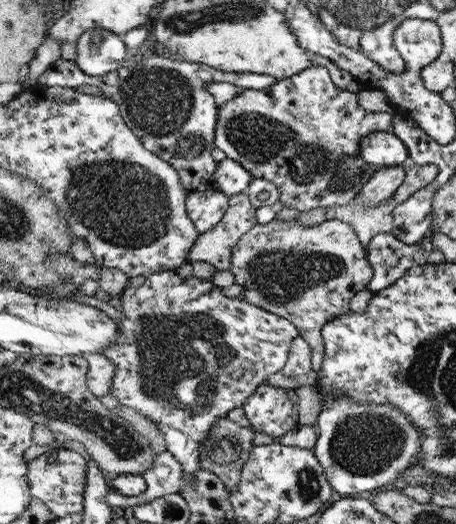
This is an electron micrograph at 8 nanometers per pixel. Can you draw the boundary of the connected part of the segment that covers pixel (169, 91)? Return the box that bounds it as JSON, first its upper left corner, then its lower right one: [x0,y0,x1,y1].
[41,52,277,193]

